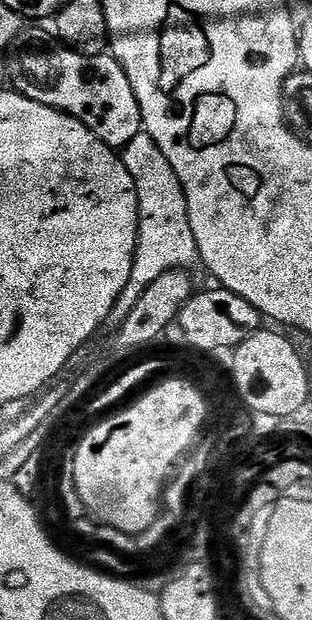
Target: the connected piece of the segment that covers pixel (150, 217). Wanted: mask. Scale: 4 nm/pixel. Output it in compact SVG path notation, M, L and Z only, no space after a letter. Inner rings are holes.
M144 131L133 135L133 139L129 139L129 143L121 151L121 156L125 163L125 171L133 175L133 183L137 187L139 238L133 259L133 271L129 275L129 283L125 291L121 291L117 303L113 303L113 311L109 311L109 315L105 317L102 330L89 338L71 356L69 363L65 363L63 370L55 376L53 390L55 389L56 398L64 397L77 378L88 372L91 354L106 346L109 339L114 338L125 323L125 319L129 319L129 311L137 307L137 299L145 295L150 285L157 283L157 279L161 279L161 275L169 271L174 269L191 271L194 270L194 265L200 264L199 248L193 239L193 227L189 227L189 207L185 199L185 191L181 187L181 179L177 179L177 171L169 167L169 159L165 159L165 151L161 151L161 147L157 147L155 140Z

